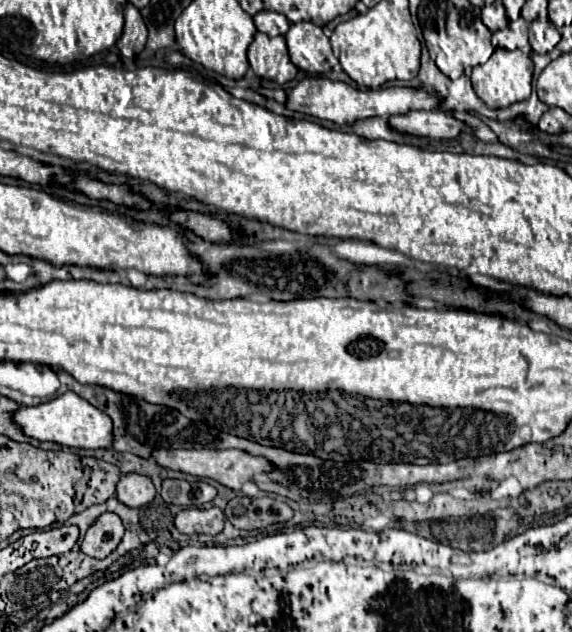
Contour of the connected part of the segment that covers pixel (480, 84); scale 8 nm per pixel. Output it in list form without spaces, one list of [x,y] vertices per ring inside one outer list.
[[[497,48],[493,56],[485,64],[475,66],[471,74],[475,94],[489,108],[507,108],[509,104],[527,100],[531,96],[531,80],[533,80],[531,56],[521,50],[503,50],[503,48]]]

